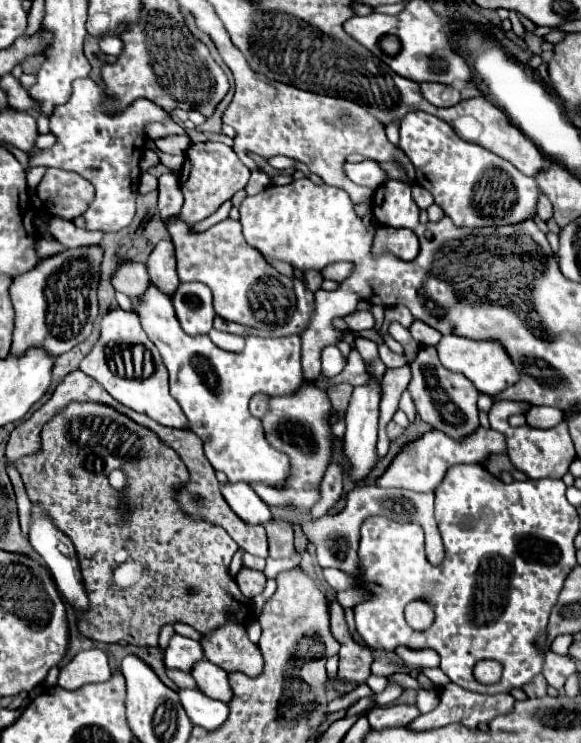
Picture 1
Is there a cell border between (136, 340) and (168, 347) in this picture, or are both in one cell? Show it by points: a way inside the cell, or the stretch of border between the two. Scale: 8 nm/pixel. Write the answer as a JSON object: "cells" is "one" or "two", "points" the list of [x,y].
{"cells":"two","points":[[133,310],[139,315],[141,325],[147,337],[159,350],[163,363],[168,369],[171,395],[179,403],[184,416],[187,416],[188,425]]}

